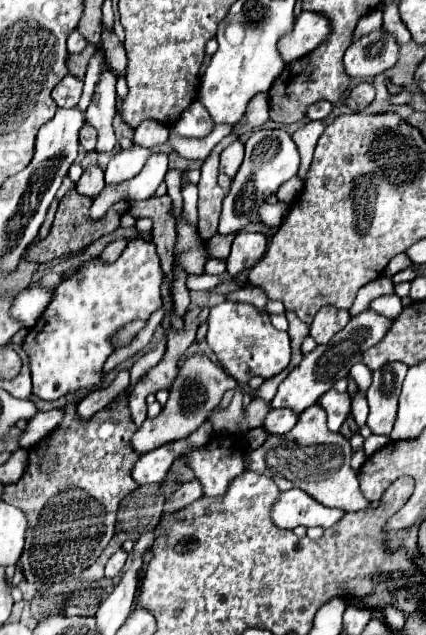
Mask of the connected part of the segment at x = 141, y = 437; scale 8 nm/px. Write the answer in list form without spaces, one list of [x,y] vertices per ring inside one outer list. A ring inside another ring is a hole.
[[[190,356],[180,366],[180,376],[176,378],[172,386],[170,398],[166,406],[162,408],[162,412],[154,420],[144,420],[144,424],[134,432],[130,440],[132,448],[138,454],[146,454],[158,446],[190,436],[200,424],[204,424],[206,414],[210,414],[210,410],[214,410],[220,404],[224,392],[230,388],[236,388],[236,384],[238,382],[232,376],[228,376],[220,366],[210,362],[206,356]]]

